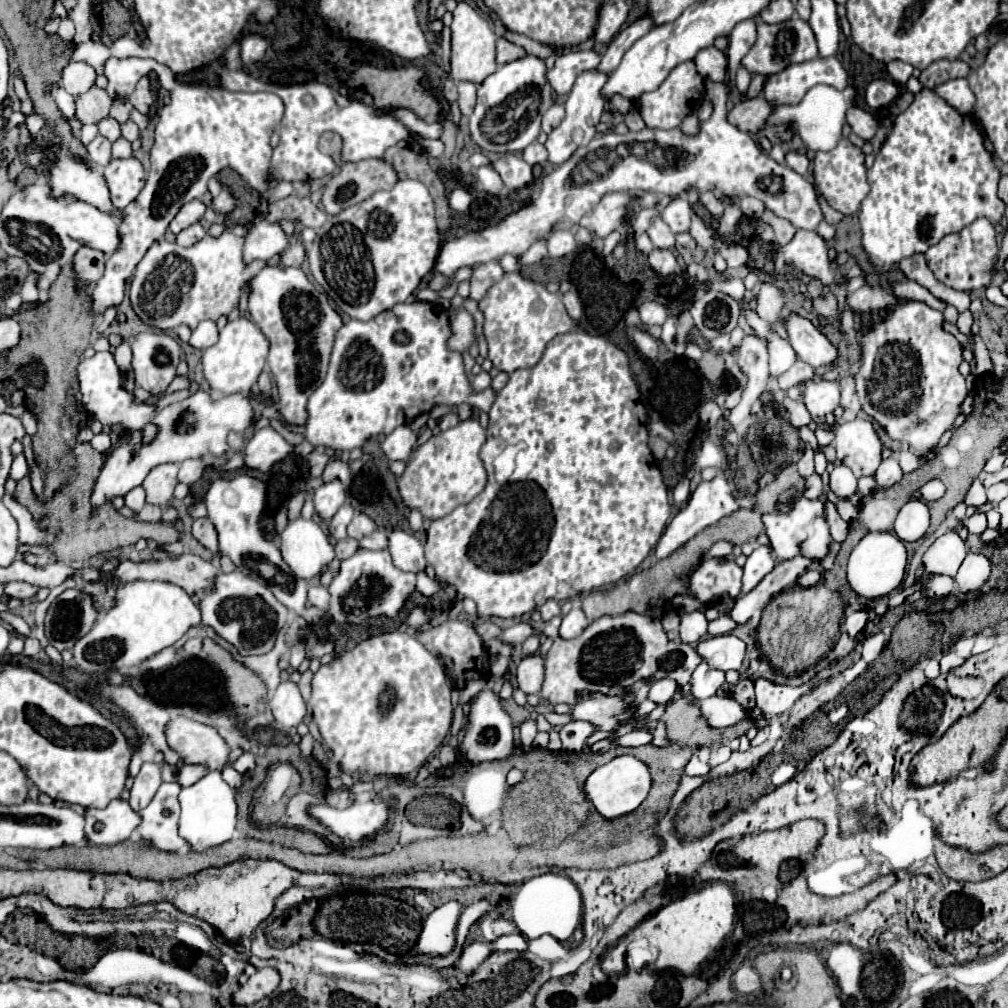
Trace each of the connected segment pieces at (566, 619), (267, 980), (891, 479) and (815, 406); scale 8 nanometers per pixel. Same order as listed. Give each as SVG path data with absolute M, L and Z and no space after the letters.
M574 606L566 616L562 616L560 638L564 638L564 640L578 638L588 624L590 624L590 620L588 620L586 614L582 612L582 608L580 608L580 606Z
M247 963L243 974L239 978L239 983L242 984L247 978L248 982L234 994L236 1004L244 1004L244 1006L254 1004L254 1002L270 996L270 992L274 992L274 988L278 988L278 984L280 984L280 976L274 968L256 970L250 963Z
M890 456L890 458L882 460L882 464L876 468L876 472L874 472L872 478L876 480L876 486L878 486L878 488L888 488L888 486L900 482L902 476L904 476L904 474L902 474L902 470L900 470L900 466L898 466L898 458Z
M806 380L804 388L804 404L812 416L824 418L826 414L834 412L840 402L840 388L836 382L812 382Z

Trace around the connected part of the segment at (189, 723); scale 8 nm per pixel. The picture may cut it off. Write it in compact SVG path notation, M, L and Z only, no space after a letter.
M178 716L164 728L166 742L184 764L204 764L208 770L228 766L228 744L214 726Z

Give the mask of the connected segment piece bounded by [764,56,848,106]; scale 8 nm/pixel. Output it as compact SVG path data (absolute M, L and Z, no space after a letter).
M816 58L802 64L792 64L776 76L770 76L764 84L764 96L772 104L798 104L812 86L826 84L832 88L848 86L848 72L838 58Z

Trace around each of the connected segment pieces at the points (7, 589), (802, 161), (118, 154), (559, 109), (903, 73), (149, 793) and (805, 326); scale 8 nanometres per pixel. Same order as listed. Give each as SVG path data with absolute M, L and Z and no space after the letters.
M10 582L4 586L4 596L8 598L30 598L38 592L36 586L26 584L26 582Z
M786 150L786 164L796 170L798 174L804 174L808 170L808 158L800 152L794 152L794 150Z
M118 138L118 140L112 144L112 158L130 158L130 156L132 156L130 142L124 140L124 138Z
M552 104L550 106L550 110L542 116L542 130L546 132L546 134L550 134L560 122L562 122L562 118L564 118L564 106L562 104Z
M900 60L890 62L890 64L886 66L886 70L888 70L890 78L892 78L896 84L906 84L906 80L908 80L908 78L912 76L912 72L914 72L914 68L912 68L910 64L900 62Z
M144 762L130 788L130 800L128 800L130 808L134 808L136 812L146 808L150 804L150 800L154 798L154 792L160 788L160 784L162 784L160 764Z
M790 312L784 318L784 328L800 360L808 362L810 366L826 366L836 362L838 352L834 344L808 318Z

